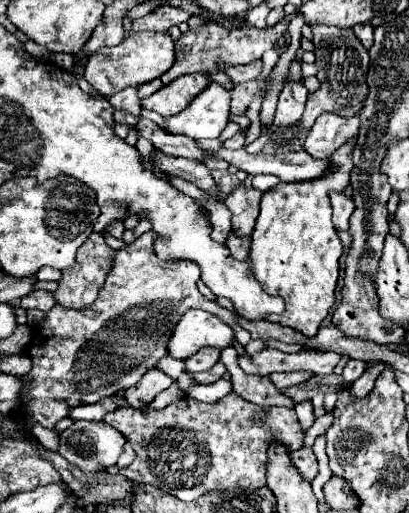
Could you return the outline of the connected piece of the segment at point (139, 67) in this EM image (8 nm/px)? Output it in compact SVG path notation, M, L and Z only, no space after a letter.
M143 31L131 33L121 41L119 47L107 47L95 53L85 67L85 79L93 89L97 89L103 97L111 97L125 87L137 87L151 79L161 77L175 63L175 43L169 33L159 31Z

